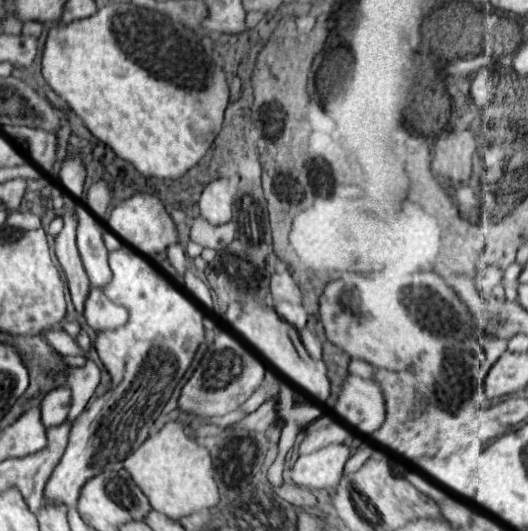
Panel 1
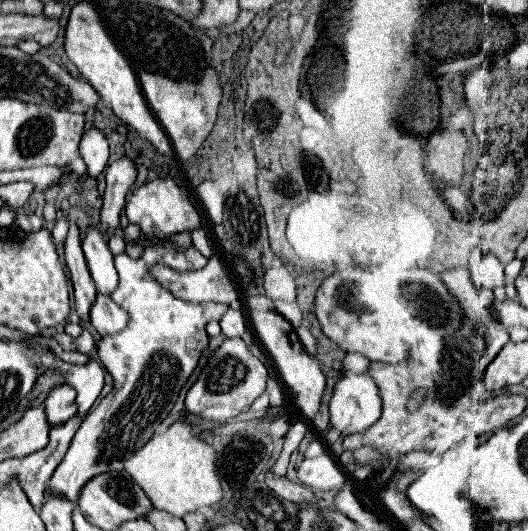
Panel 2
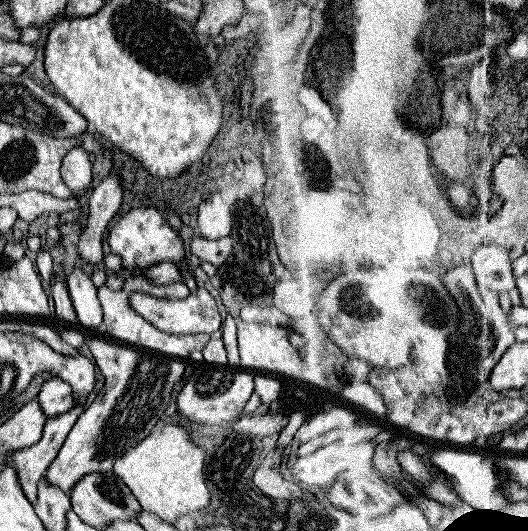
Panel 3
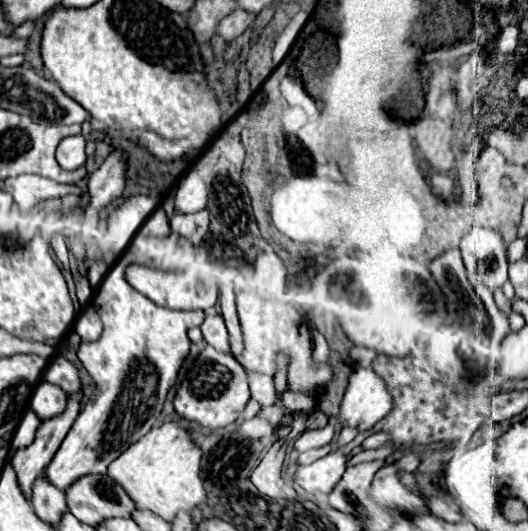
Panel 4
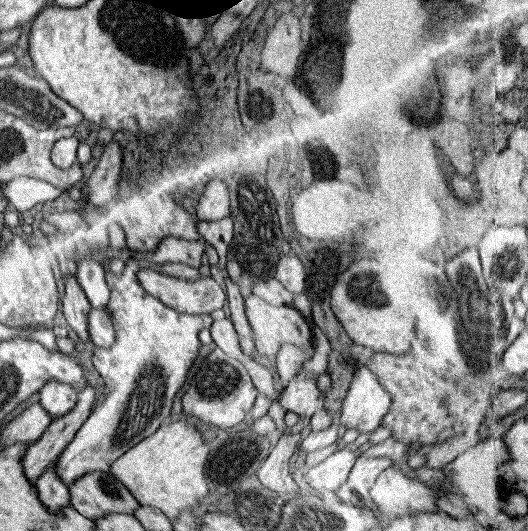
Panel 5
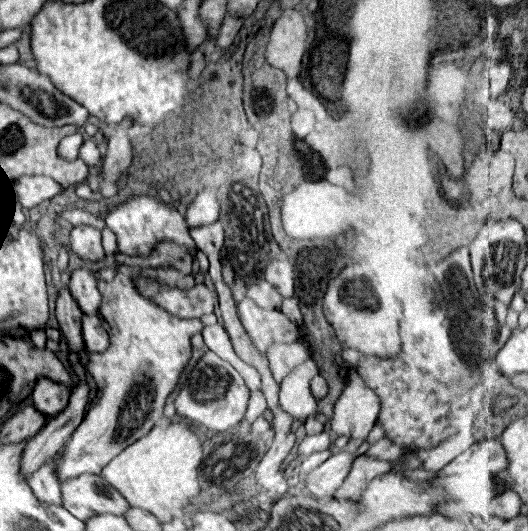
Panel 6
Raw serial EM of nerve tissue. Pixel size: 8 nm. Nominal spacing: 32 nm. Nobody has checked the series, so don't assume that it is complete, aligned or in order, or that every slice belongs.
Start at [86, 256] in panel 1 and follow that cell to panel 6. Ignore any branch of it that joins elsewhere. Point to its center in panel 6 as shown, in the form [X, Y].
[83, 284]

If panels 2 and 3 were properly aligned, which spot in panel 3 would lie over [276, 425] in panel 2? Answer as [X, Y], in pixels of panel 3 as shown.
[267, 425]

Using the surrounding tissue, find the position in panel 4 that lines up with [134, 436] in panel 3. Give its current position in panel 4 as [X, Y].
[131, 438]

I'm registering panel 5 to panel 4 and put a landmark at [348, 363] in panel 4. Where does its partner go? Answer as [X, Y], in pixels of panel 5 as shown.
[351, 361]

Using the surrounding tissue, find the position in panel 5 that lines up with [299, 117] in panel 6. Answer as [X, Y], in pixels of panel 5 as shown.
[294, 124]

